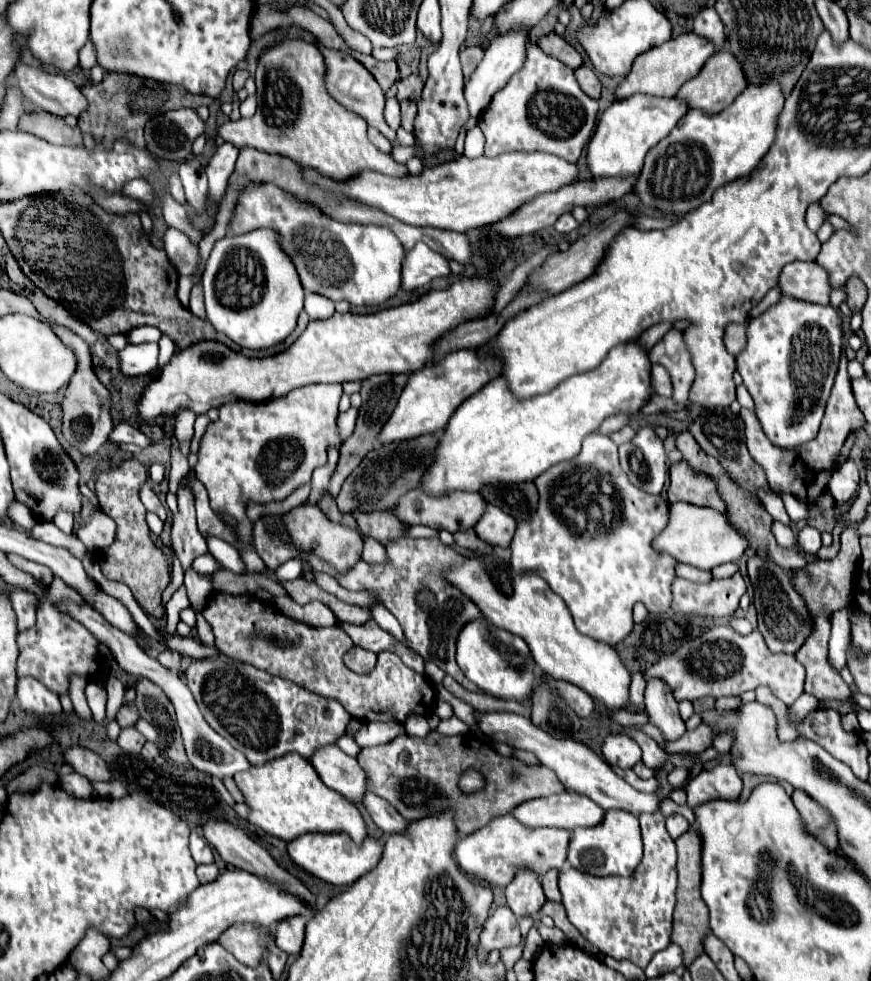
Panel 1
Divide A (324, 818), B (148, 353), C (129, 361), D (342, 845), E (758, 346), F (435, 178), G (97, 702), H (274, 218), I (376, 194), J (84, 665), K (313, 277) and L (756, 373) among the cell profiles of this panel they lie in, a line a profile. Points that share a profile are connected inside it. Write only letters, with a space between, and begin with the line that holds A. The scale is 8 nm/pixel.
A
B C
D
E L
F I
G
H K
J

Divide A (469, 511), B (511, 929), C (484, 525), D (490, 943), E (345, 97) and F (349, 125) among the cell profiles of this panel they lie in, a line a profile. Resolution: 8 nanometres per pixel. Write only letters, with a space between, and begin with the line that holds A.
A
B D
C
E
F

